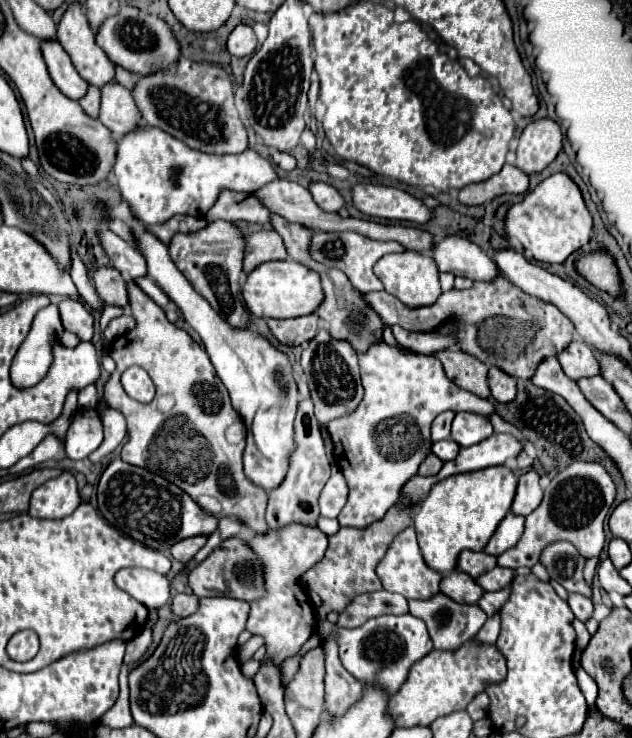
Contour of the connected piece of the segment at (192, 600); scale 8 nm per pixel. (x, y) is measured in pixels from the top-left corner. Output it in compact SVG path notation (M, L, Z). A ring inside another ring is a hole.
M177 594L173 598L173 612L177 616L189 616L197 612L199 608L199 598L195 594Z

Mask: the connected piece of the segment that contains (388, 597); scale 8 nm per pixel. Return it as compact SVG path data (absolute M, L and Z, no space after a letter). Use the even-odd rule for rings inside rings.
M379 590L379 592L357 596L349 604L349 608L339 612L339 620L335 626L337 628L357 628L365 624L369 618L383 616L383 614L405 614L405 612L409 612L407 598L387 592L387 590Z

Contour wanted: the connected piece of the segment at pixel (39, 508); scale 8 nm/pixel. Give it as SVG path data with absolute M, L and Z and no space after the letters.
M63 472L33 492L29 514L39 518L63 518L73 514L79 504L77 482L71 472Z

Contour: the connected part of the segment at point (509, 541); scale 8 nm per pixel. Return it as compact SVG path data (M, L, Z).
M509 512L501 520L501 524L497 526L495 534L491 536L489 544L485 546L485 552L493 554L493 556L499 556L501 552L505 552L513 544L517 544L517 540L521 538L521 534L523 534L523 516L517 516L513 512Z

